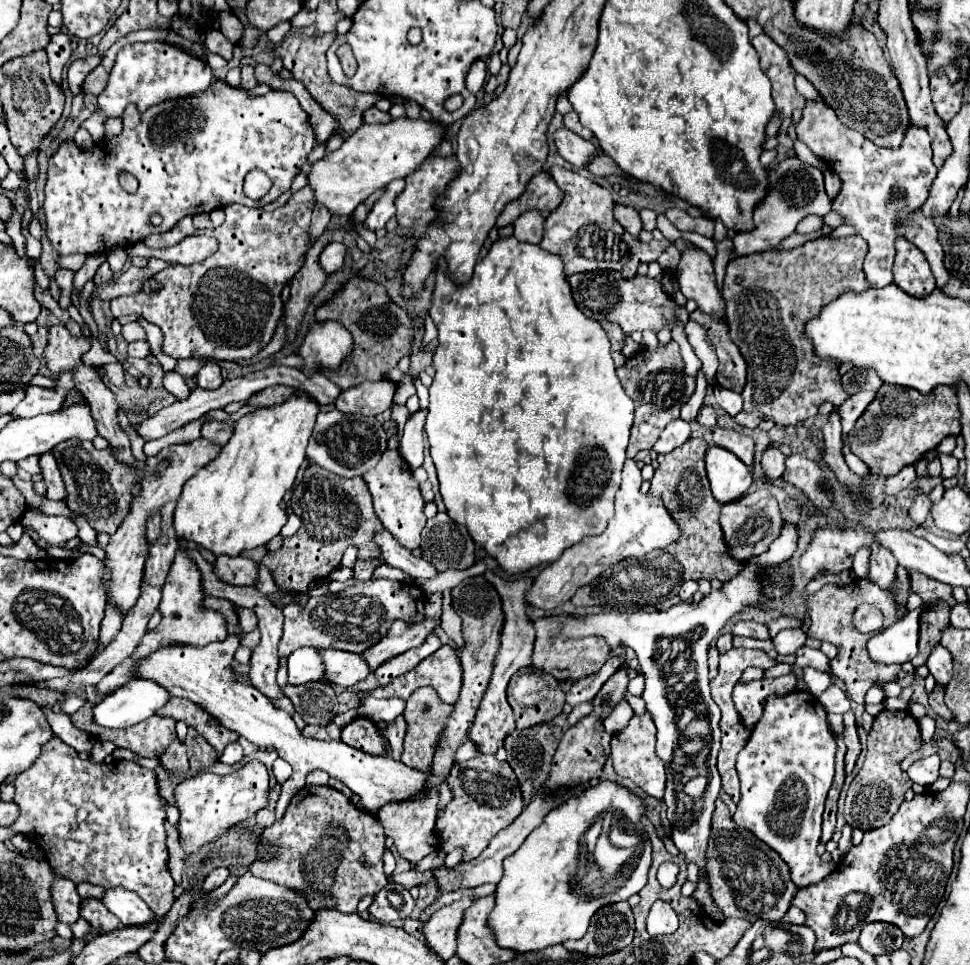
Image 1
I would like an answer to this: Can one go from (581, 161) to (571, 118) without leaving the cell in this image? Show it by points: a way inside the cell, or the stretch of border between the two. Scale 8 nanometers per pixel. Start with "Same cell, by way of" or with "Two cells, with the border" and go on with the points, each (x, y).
Two cells, with the border (565, 126), (568, 129), (570, 129), (570, 131), (576, 133), (576, 135), (579, 135), (581, 138), (596, 142)

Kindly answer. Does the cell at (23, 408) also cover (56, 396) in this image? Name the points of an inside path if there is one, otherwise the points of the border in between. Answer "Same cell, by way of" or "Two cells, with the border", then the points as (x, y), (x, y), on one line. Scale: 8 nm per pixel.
Same cell, by way of (55, 400)

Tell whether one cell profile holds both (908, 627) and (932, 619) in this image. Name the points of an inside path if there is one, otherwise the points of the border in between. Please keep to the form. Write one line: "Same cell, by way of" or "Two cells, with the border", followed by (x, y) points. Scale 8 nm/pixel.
Two cells, with the border (912, 662), (912, 659), (914, 659), (914, 657), (916, 657), (916, 655), (918, 654), (921, 616), (929, 609), (930, 605)

